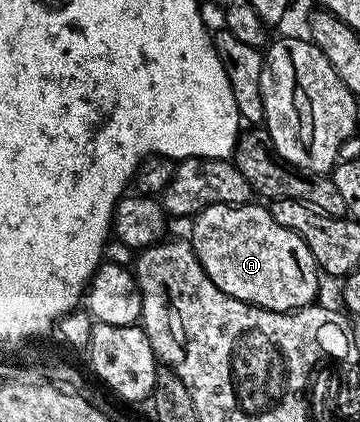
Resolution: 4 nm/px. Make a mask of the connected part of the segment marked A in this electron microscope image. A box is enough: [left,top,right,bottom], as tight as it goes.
[188,201,322,314]

